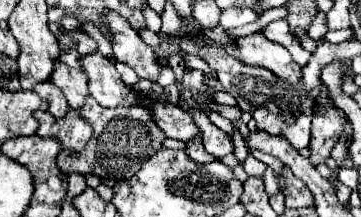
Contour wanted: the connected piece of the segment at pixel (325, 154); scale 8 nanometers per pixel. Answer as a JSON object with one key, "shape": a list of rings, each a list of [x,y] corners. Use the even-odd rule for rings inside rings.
{"shape":[[[321,91],[319,99],[319,113],[313,117],[311,127],[311,157],[309,163],[313,167],[323,165],[329,159],[329,153],[339,139],[345,125],[345,115],[341,109],[335,109],[327,103],[325,91]]]}

